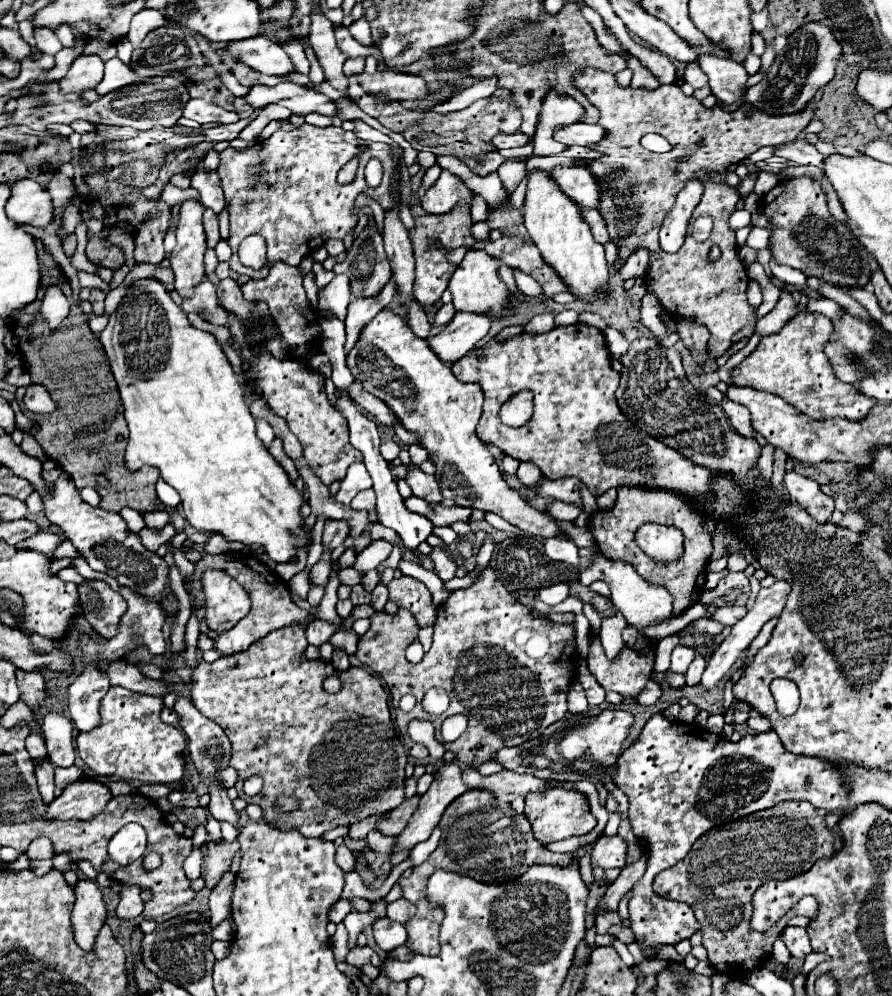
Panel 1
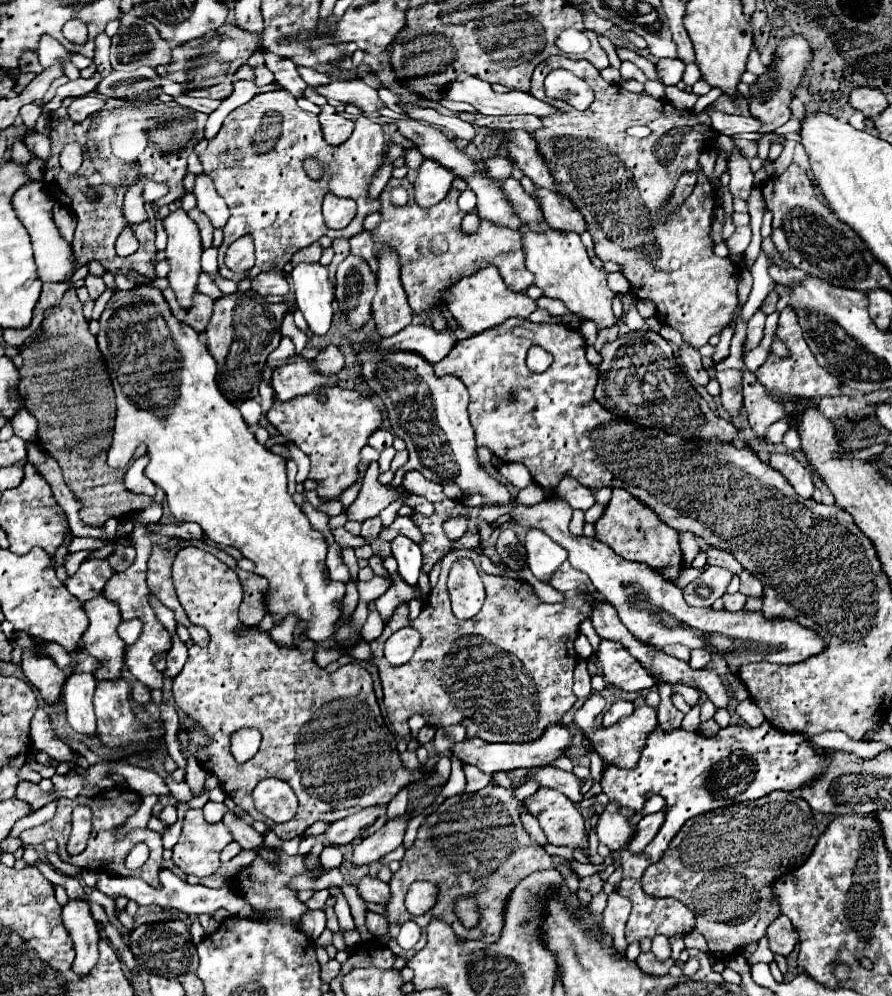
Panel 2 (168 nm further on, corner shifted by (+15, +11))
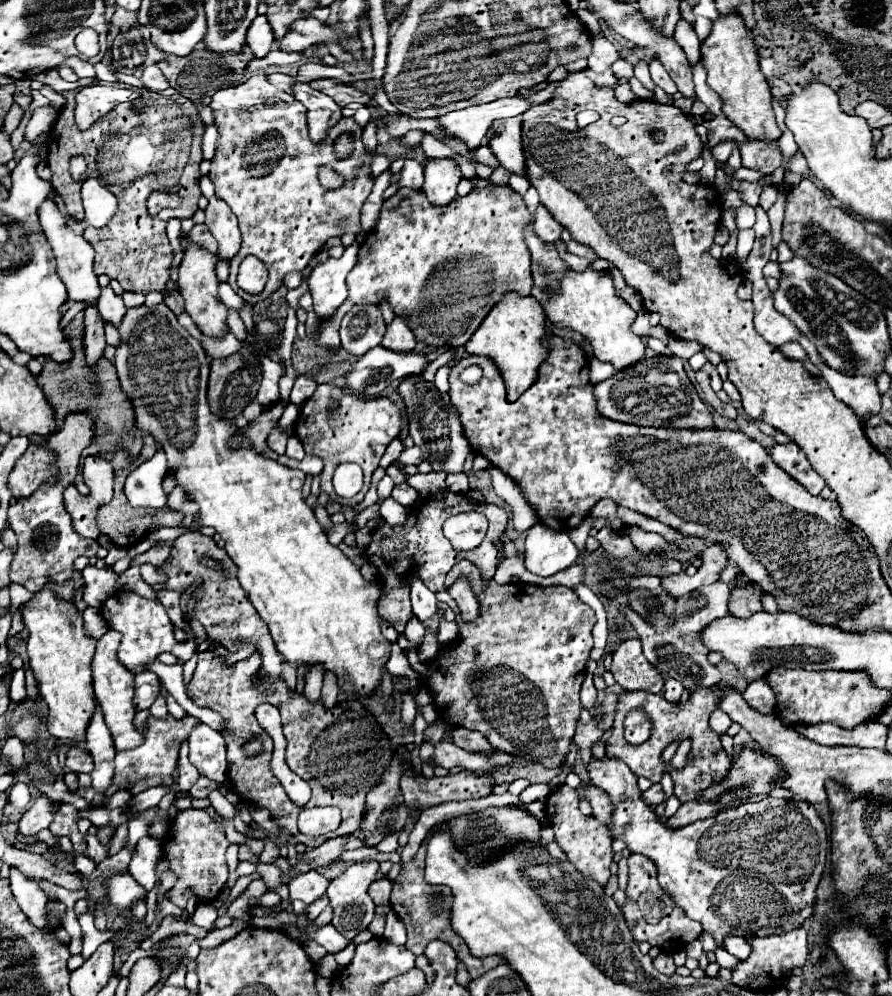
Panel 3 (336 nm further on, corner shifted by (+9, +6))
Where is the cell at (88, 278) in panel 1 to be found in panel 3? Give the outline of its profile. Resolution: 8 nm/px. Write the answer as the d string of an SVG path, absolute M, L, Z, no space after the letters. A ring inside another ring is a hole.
M102 288L100 300L98 300L98 310L104 322L110 322L112 326L120 326L122 318L126 316L126 306L118 294L114 294L112 288Z

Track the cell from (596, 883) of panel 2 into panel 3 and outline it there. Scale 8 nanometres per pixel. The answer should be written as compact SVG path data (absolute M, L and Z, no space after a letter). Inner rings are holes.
M566 784L560 788L554 788L546 800L546 816L550 820L550 826L556 834L558 844L566 852L568 860L574 862L576 868L584 876L594 878L596 882L602 882L602 886L606 886L606 882L610 878L610 864L614 858L610 830L606 824L598 822L594 816L584 816L578 810L578 802L580 802L580 798L578 798L578 792L574 788L570 788Z

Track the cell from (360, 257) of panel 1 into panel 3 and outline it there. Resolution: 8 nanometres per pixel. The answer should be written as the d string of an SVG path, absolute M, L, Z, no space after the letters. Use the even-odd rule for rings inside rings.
M354 306L342 320L342 348L352 356L362 356L380 346L386 324L378 306Z

